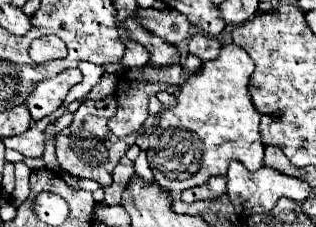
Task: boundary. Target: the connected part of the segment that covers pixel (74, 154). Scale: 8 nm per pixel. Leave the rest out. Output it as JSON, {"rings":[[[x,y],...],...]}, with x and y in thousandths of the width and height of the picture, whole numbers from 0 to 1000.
{"rings":[[[358,414],[326,441],[263,441],[256,449],[256,467],[231,493],[231,537],[206,573],[193,573],[193,590],[174,608],[174,678],[180,678],[187,731],[206,758],[250,775],[250,784],[307,793],[326,828],[351,819],[351,767],[313,767],[313,758],[351,758],[364,740],[364,722],[377,714],[383,687],[396,687],[408,643],[424,634],[430,608],[487,542],[487,507],[513,485],[513,467],[494,423],[472,423],[472,520],[443,577],[392,608],[358,599],[358,581],[339,555],[364,485],[370,485],[370,432]]]}

